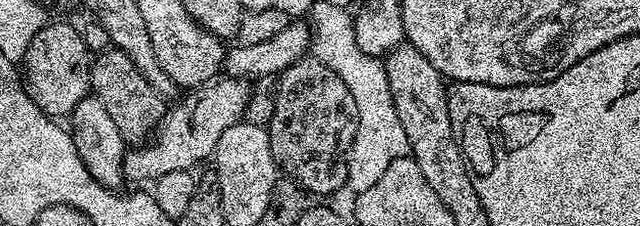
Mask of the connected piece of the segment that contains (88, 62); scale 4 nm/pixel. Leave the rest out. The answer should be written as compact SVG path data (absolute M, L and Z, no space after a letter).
M48 22L28 44L21 62L23 84L28 97L40 110L54 119L70 116L92 90L92 56L80 33L69 23Z

